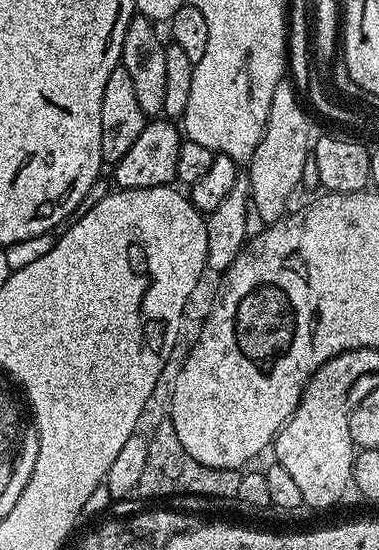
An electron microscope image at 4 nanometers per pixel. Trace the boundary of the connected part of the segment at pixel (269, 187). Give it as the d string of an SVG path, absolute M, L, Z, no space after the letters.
M283 80L276 84L276 92L272 92L272 108L268 112L266 131L262 133L254 157L248 163L252 210L266 224L277 222L287 213L286 205L289 204L294 189L298 190L300 186L305 157L312 152L310 122L297 97L299 95L289 81Z

